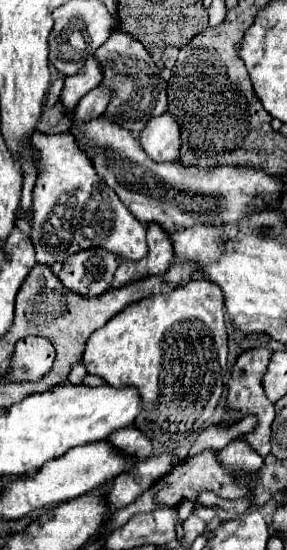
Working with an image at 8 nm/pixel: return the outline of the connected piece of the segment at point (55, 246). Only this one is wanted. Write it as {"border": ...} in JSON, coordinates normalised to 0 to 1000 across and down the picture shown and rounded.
{"border":[[[122,242],[115,264],[136,271],[136,318],[115,344],[115,420],[129,478],[185,482],[226,467],[310,453],[366,449],[429,471],[477,475],[512,460],[505,409],[422,369],[422,362],[345,325],[310,282],[268,264],[247,242]]]}

